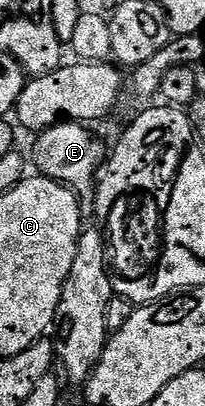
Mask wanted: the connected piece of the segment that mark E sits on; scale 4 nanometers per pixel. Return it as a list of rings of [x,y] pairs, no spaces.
[[[65,121],[42,130],[33,147],[33,159],[36,169],[42,176],[60,181],[72,188],[78,195],[82,214],[89,214],[96,204],[96,186],[94,183],[104,166],[107,157],[107,145],[82,122]]]

